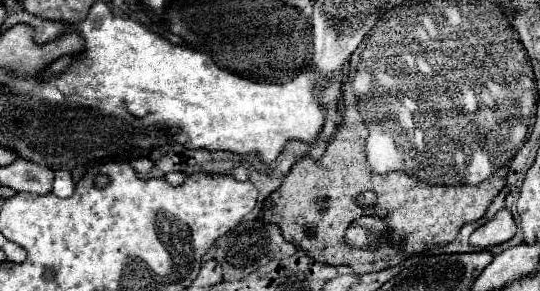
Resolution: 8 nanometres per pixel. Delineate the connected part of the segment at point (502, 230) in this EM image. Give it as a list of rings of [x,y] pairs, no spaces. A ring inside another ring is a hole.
[[[501,208],[487,224],[483,224],[481,228],[477,228],[471,234],[469,244],[487,248],[487,246],[493,246],[493,244],[499,244],[499,242],[513,238],[515,232],[517,232],[517,224],[515,224],[511,212],[507,208]]]

